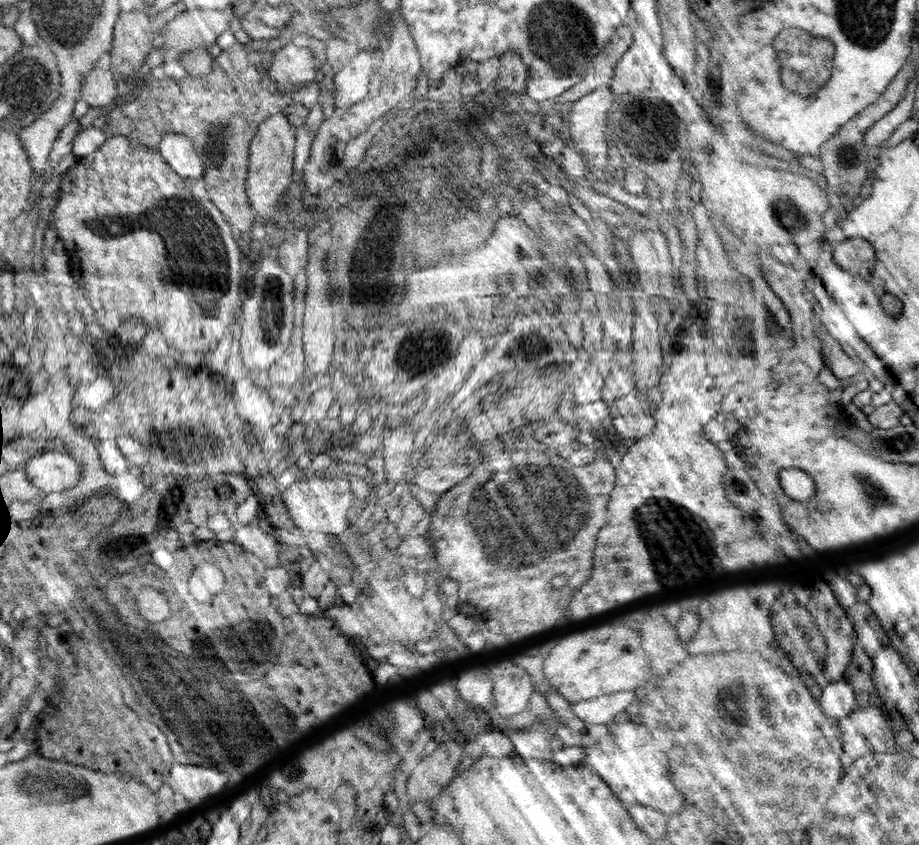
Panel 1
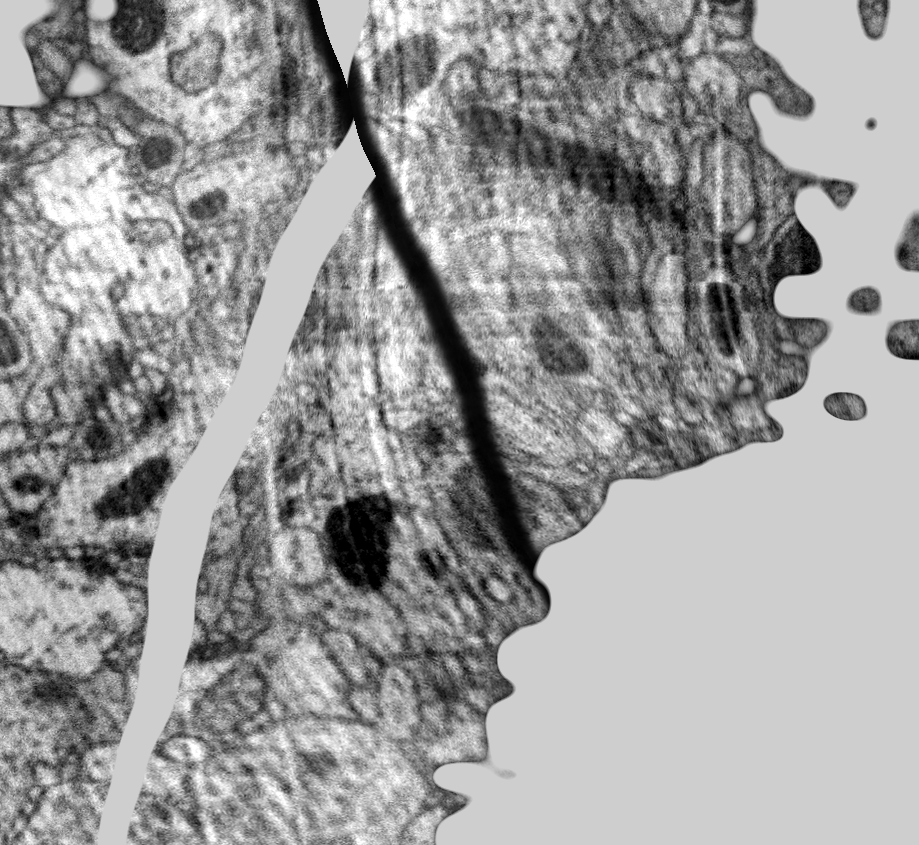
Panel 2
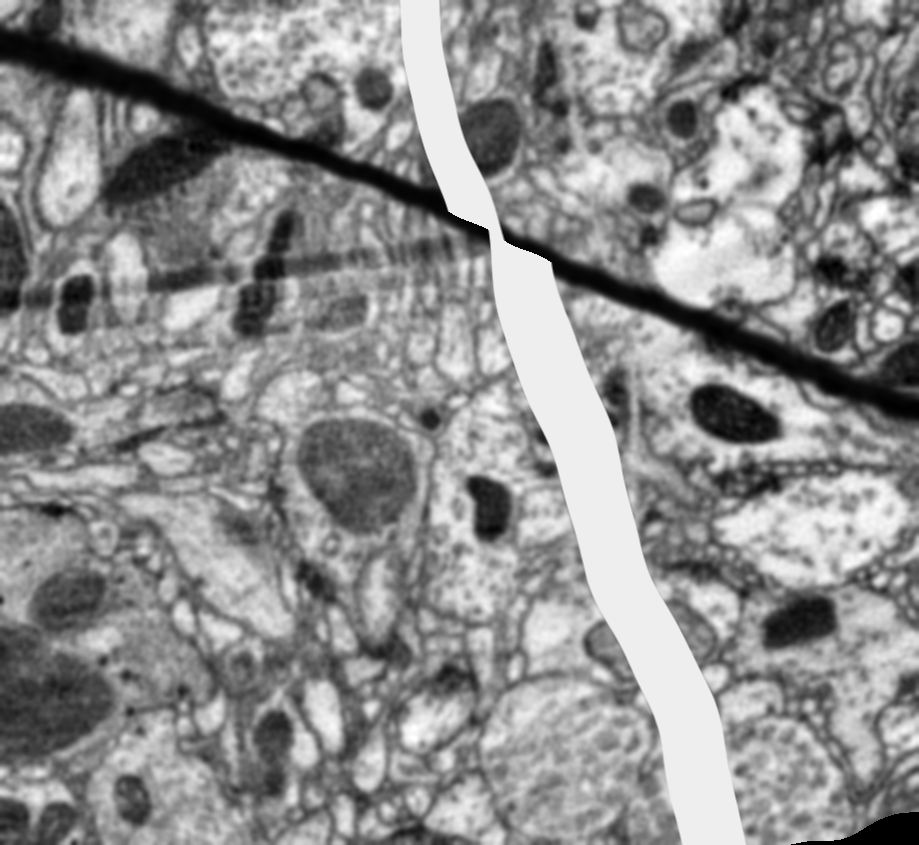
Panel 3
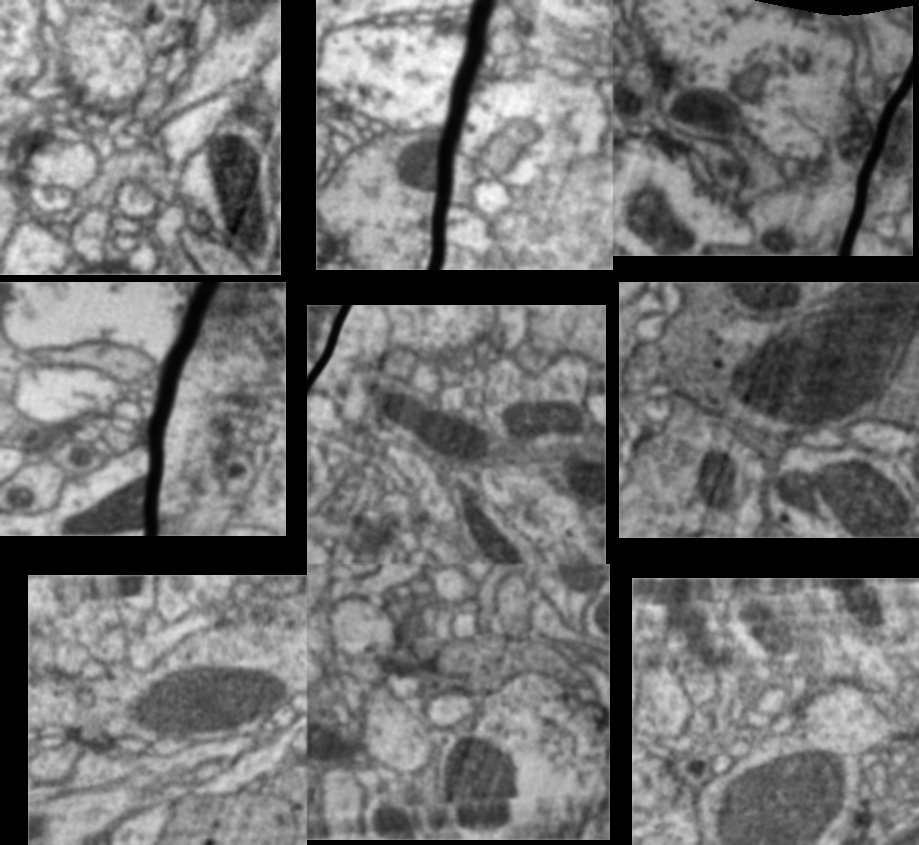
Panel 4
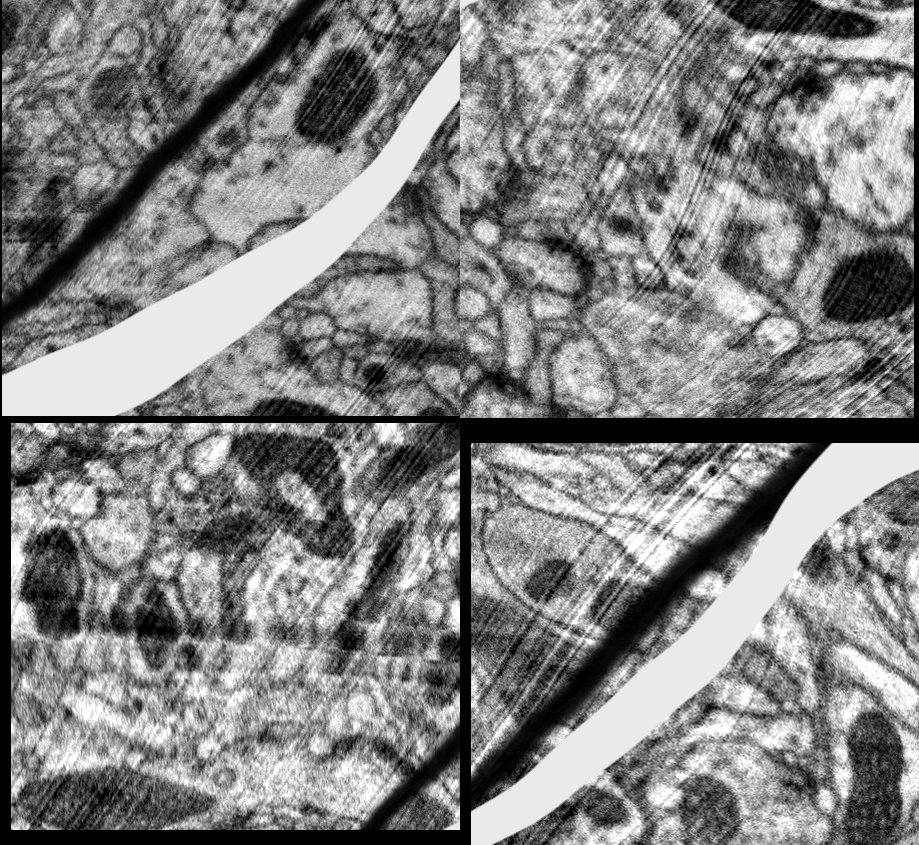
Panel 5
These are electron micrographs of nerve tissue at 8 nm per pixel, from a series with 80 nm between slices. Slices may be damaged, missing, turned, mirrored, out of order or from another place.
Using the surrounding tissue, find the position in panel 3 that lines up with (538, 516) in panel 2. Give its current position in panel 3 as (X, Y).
(305, 467)

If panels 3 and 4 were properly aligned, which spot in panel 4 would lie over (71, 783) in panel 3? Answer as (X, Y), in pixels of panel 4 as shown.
(773, 457)

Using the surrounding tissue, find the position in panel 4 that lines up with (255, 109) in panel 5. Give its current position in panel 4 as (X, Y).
(740, 219)

